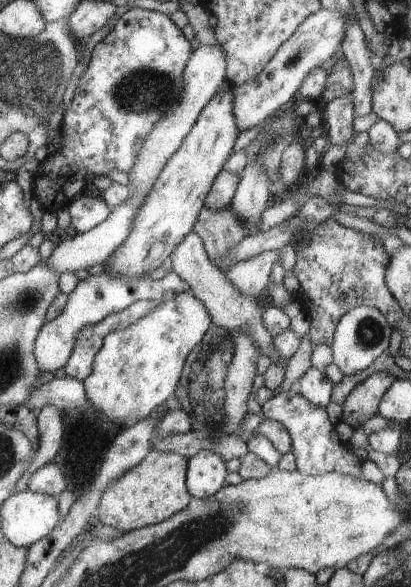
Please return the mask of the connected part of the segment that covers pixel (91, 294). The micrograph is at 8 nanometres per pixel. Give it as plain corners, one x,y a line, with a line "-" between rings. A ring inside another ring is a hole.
170,272
160,280
154,281
149,275
138,278
127,276
110,276
109,274
90,275
83,281
78,281
78,286
67,295
67,303
64,310
54,319
46,323
38,338
35,340
35,359
39,363
41,371
54,372
67,366
75,350
77,337
80,331
93,324
103,322
108,315
127,310
139,300
162,301
175,299
189,286
175,273

